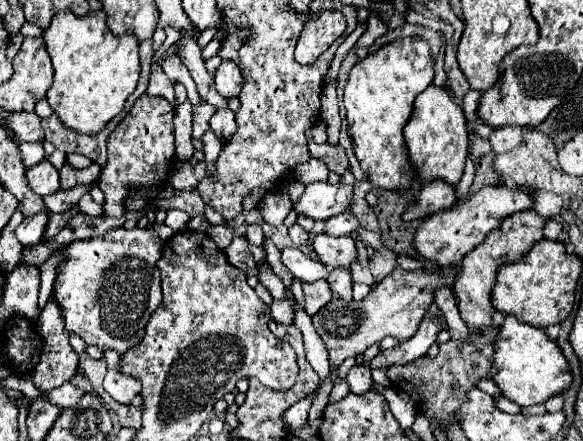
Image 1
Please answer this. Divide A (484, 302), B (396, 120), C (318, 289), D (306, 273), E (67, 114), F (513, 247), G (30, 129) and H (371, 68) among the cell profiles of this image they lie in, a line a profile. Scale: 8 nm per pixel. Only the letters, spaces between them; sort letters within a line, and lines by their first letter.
A F
B H
C
D
E
G

